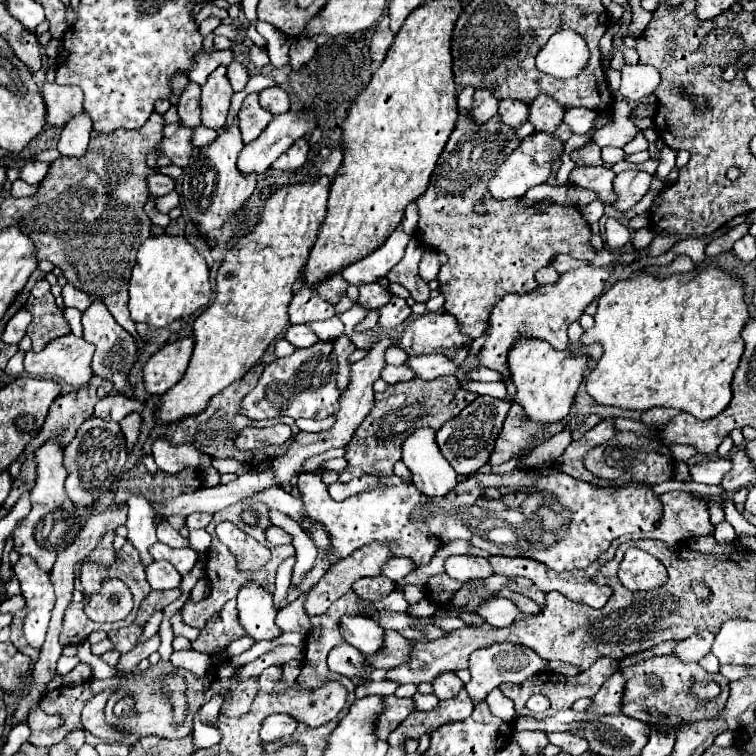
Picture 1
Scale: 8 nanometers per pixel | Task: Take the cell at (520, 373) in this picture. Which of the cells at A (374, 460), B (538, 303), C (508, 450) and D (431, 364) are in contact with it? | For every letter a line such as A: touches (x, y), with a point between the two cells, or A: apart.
A: apart
B: touches (530, 339)
C: touches (527, 418)
D: apart

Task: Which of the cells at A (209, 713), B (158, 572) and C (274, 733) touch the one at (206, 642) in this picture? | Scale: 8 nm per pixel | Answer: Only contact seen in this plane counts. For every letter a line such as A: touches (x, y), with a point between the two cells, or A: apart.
A: apart
B: apart
C: apart

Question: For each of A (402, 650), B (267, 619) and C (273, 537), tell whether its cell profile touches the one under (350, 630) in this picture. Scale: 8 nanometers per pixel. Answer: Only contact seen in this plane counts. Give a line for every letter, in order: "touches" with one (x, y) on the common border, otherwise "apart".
A: touches (381, 646)
B: apart
C: apart

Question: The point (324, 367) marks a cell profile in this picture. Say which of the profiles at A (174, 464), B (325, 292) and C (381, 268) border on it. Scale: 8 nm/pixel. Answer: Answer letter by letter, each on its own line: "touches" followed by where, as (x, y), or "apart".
A: apart
B: apart
C: apart

